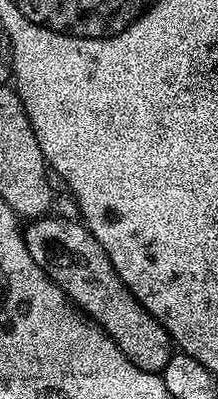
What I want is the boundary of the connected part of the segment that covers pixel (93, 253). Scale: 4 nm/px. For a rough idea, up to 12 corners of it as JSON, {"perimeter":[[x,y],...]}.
{"perimeter":[[82,222],[26,224],[33,261],[133,365],[162,372],[170,333]]}

